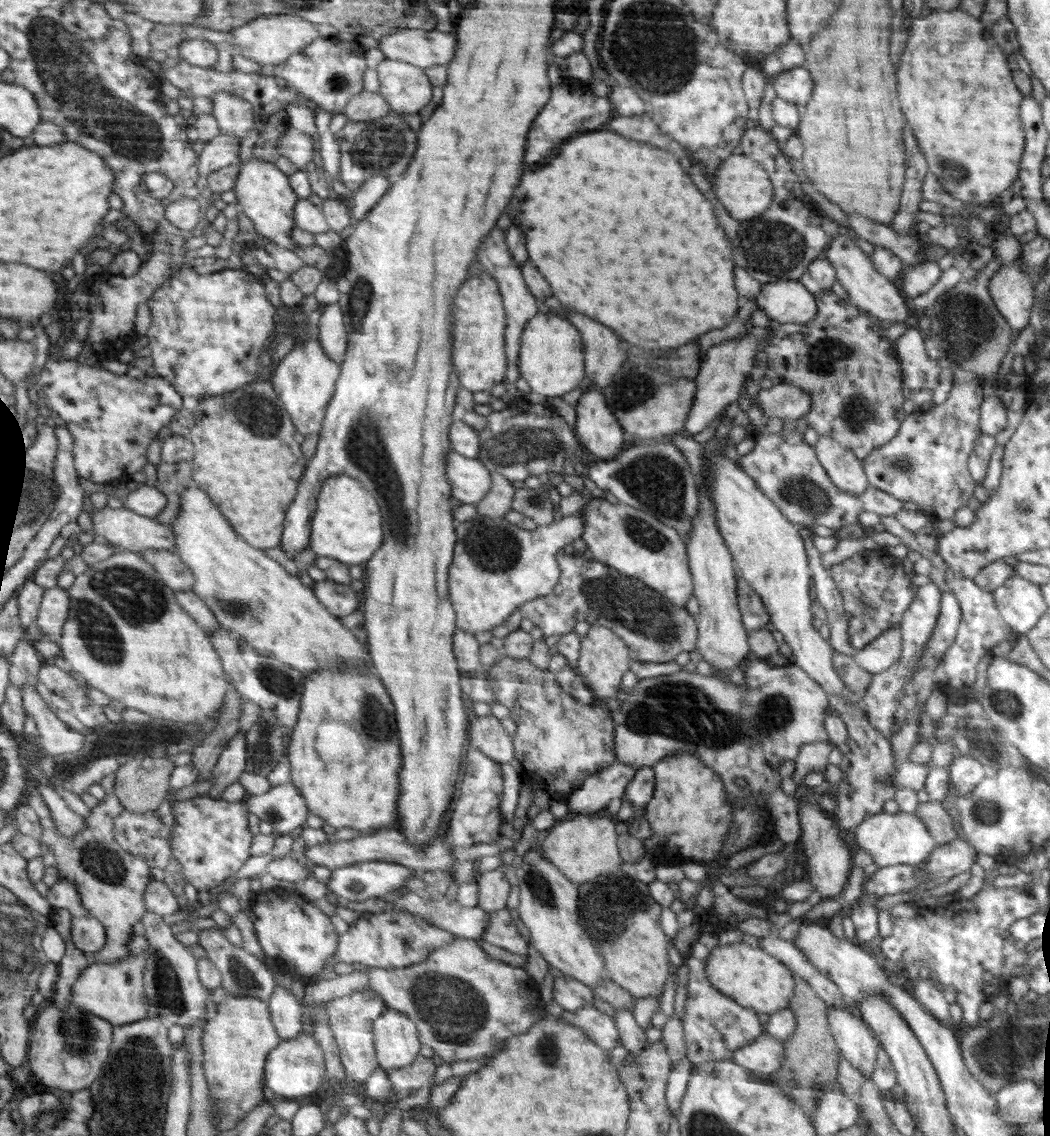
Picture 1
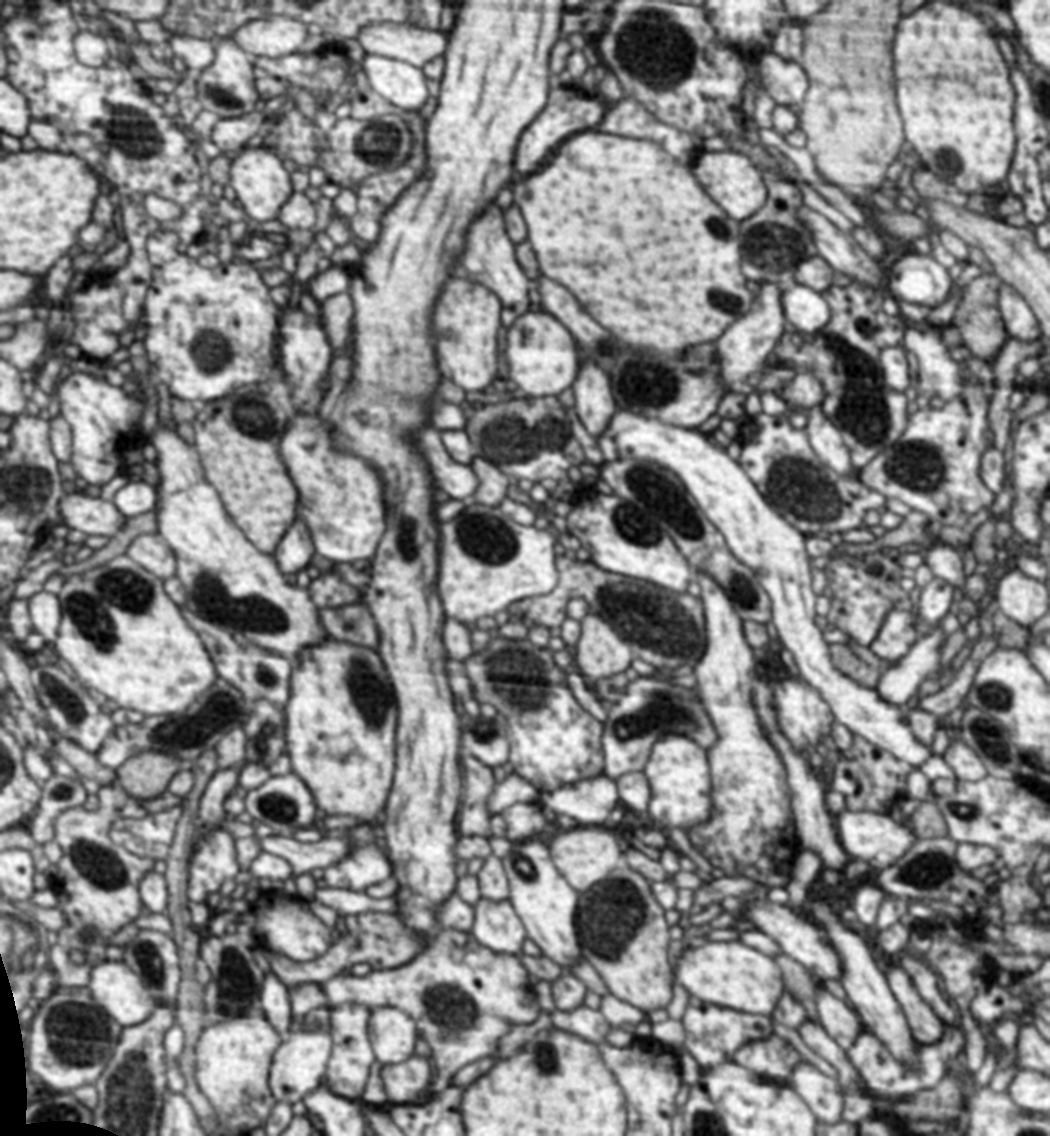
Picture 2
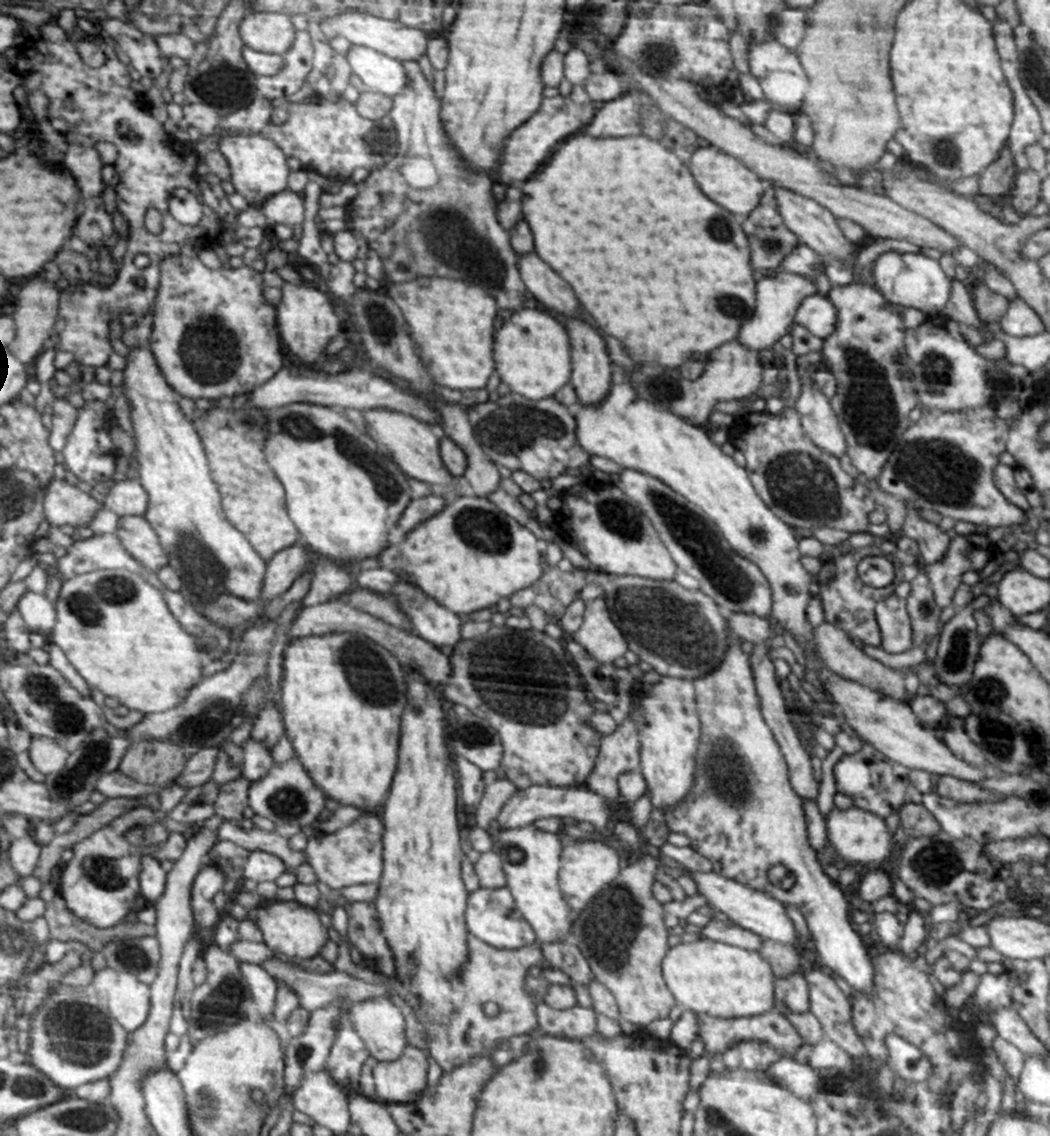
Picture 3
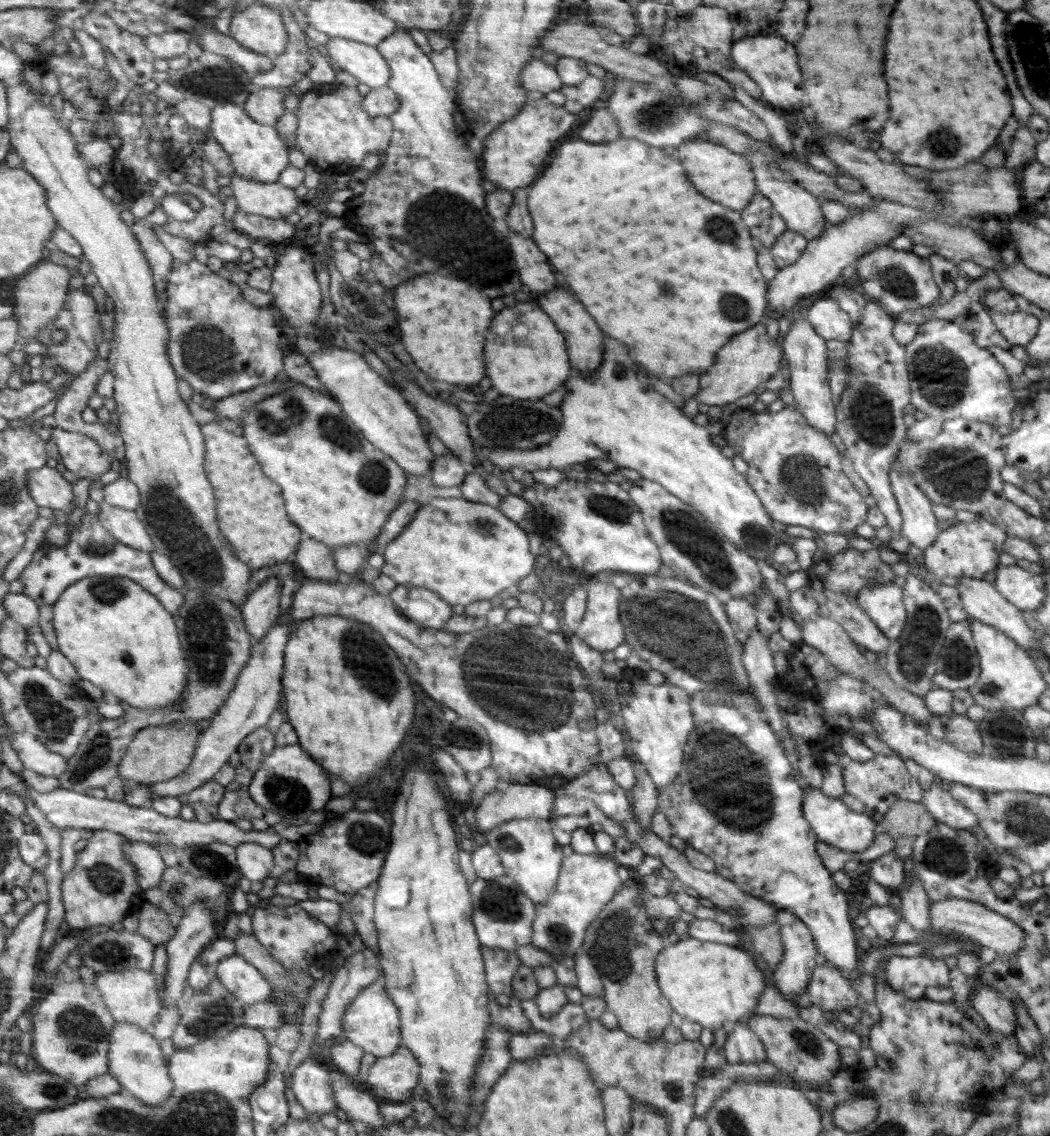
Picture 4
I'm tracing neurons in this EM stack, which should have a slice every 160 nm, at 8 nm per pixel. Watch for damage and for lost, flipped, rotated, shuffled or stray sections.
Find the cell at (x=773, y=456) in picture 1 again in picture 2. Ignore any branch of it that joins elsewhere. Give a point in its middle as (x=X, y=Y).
(x=809, y=495)

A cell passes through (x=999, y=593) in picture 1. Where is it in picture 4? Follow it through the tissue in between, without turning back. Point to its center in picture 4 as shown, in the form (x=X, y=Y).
(x=1026, y=591)

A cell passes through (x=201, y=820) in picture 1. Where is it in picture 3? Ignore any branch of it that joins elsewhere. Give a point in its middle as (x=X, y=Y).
(x=211, y=880)

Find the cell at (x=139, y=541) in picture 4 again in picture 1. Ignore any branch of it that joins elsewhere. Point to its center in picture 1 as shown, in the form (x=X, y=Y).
(x=173, y=570)

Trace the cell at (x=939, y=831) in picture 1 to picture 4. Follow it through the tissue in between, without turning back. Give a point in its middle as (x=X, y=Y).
(x=905, y=819)

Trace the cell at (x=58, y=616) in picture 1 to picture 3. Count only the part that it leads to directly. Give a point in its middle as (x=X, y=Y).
(x=40, y=615)

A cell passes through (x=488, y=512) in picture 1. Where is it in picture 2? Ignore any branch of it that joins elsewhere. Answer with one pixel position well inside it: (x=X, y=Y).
(x=494, y=486)

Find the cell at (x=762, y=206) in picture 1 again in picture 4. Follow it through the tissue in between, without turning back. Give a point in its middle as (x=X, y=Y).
(x=726, y=178)

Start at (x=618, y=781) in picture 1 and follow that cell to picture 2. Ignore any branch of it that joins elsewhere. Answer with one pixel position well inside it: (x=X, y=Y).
(x=591, y=802)

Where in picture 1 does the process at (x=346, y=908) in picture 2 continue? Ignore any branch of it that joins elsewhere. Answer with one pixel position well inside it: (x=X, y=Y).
(x=468, y=923)

